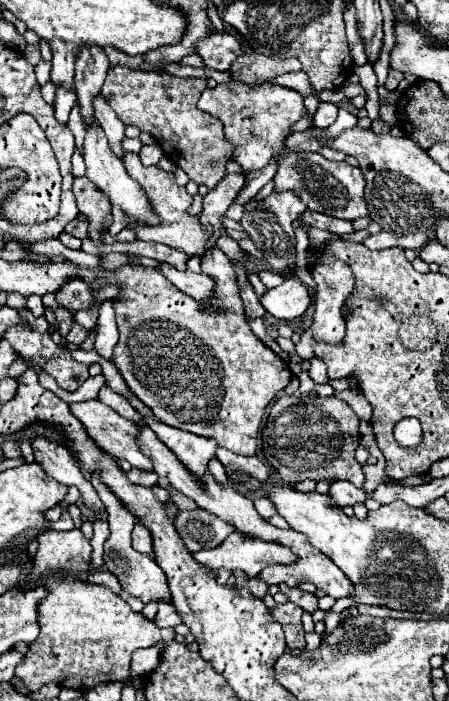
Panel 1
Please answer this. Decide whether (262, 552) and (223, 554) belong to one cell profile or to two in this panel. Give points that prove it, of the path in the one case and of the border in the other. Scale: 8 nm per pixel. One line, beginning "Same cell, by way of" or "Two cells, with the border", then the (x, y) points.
Same cell, by way of (242, 553)

